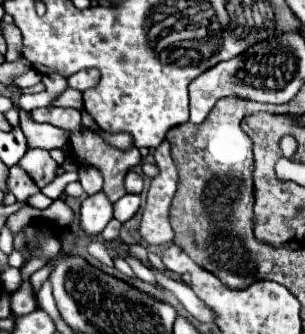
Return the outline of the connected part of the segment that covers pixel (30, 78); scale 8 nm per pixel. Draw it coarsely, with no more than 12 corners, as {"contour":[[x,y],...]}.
{"contour":[[29,69],[17,79],[17,85],[33,87],[41,81],[41,73]]}

